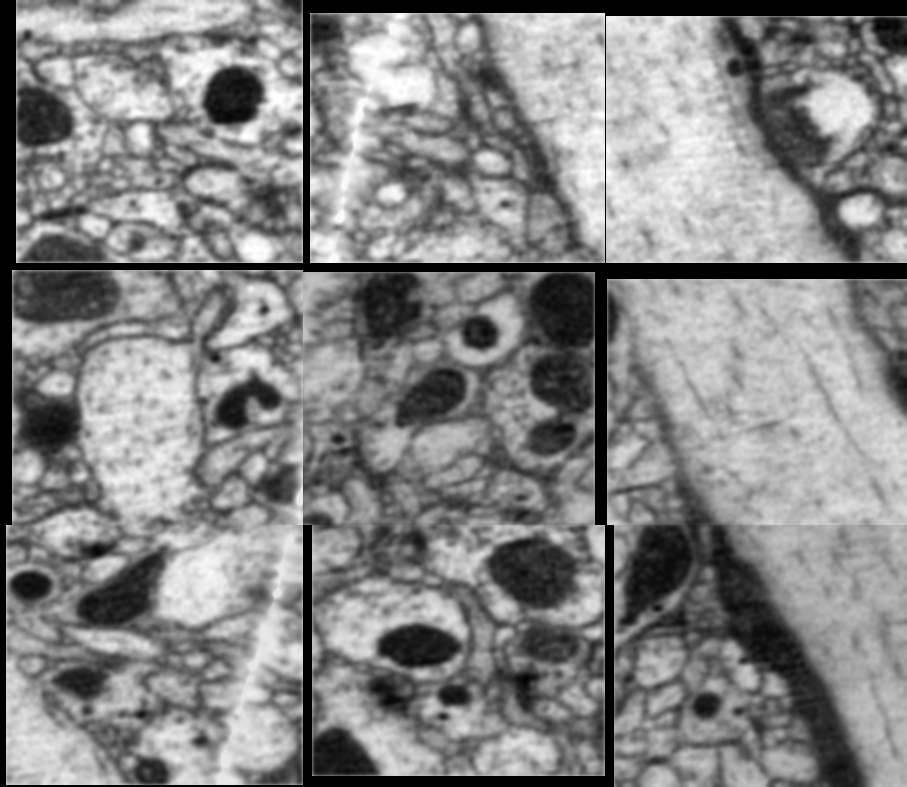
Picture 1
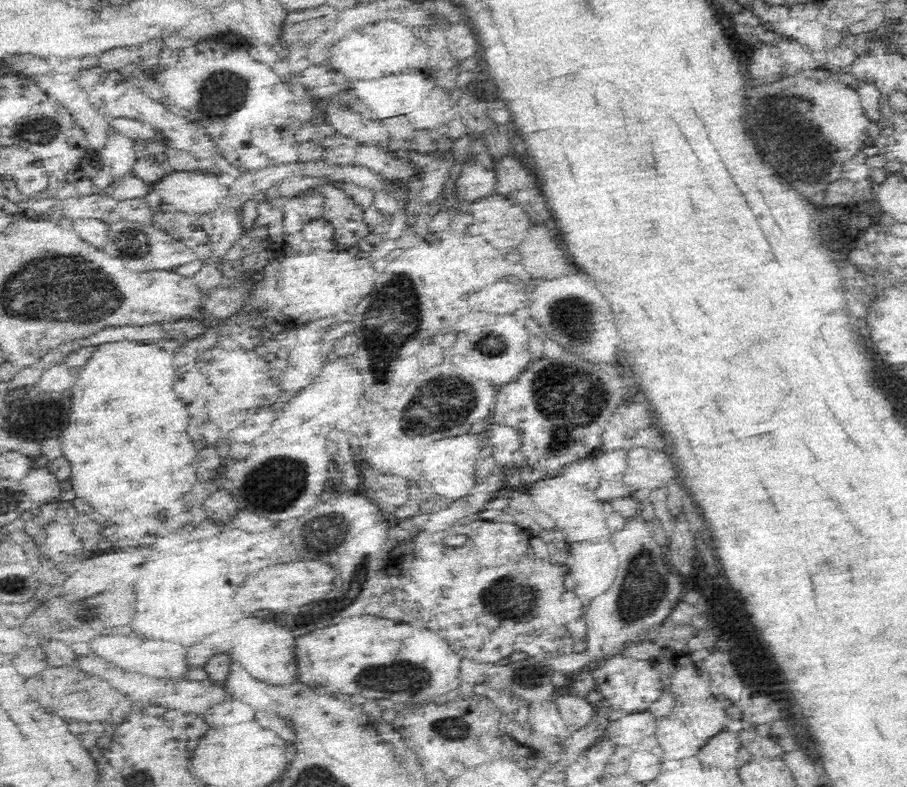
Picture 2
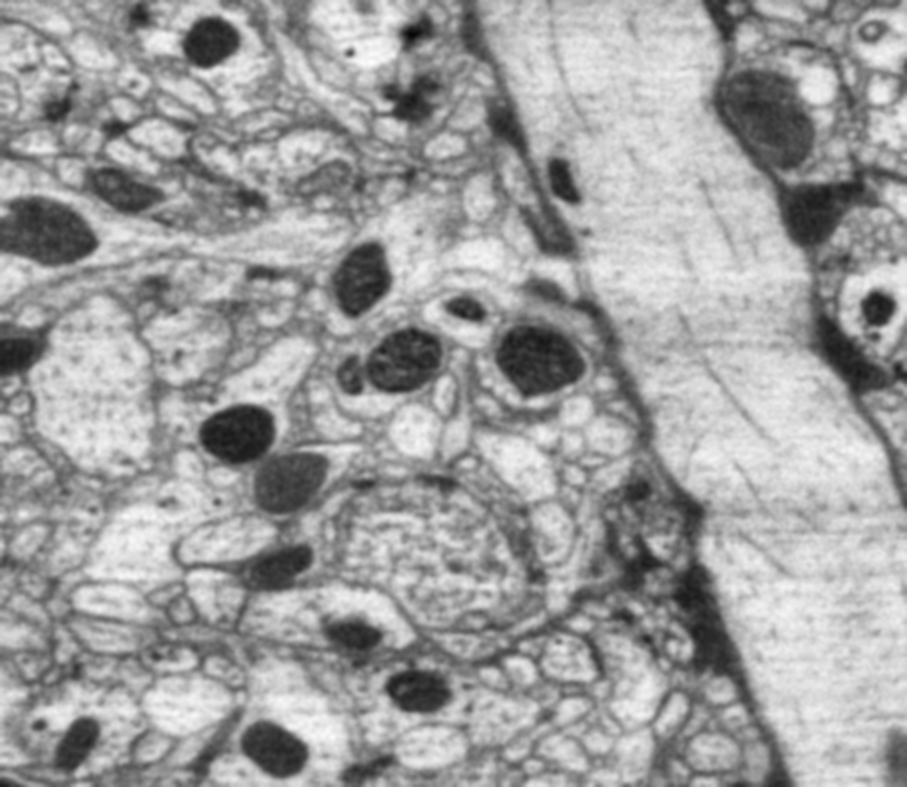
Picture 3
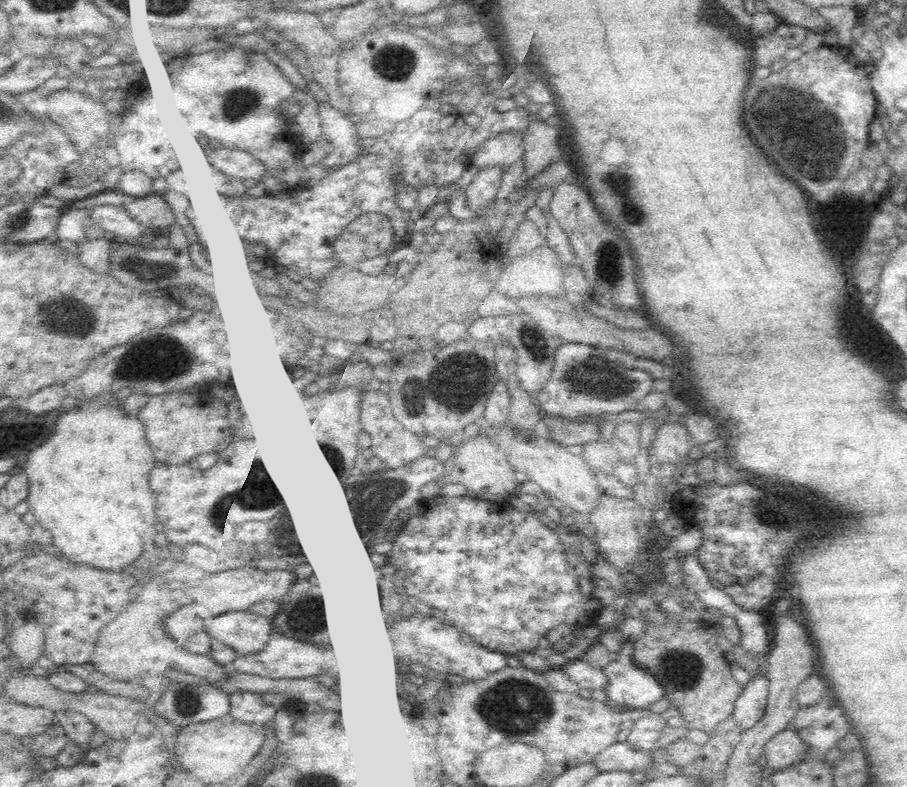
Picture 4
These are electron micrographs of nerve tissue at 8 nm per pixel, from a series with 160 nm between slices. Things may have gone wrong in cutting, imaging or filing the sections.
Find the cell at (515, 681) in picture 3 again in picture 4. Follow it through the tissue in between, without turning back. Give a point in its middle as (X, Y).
(589, 679)

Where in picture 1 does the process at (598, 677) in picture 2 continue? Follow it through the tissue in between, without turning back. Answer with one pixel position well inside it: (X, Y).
(658, 660)

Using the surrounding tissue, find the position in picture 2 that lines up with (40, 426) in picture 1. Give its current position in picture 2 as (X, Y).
(29, 421)

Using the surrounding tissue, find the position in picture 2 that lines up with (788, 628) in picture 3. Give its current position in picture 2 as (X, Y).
(836, 650)

